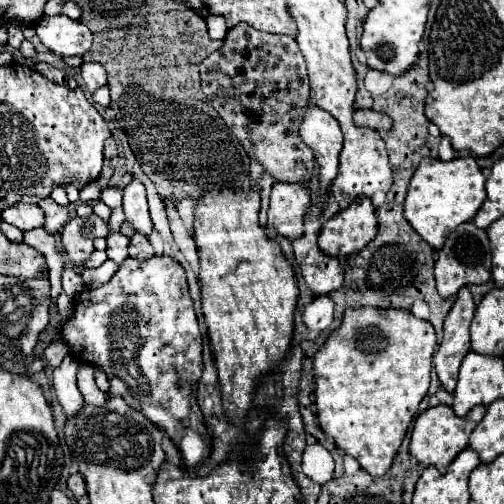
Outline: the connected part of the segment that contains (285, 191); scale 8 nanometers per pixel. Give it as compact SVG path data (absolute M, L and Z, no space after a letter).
M276 182L270 194L266 230L282 234L290 242L304 232L304 216L310 206L310 190L288 182Z

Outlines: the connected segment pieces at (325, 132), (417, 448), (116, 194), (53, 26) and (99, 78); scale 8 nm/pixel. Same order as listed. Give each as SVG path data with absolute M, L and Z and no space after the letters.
M310 98L304 118L298 126L298 136L314 152L314 158L320 166L320 194L326 194L338 172L338 154L342 150L340 126Z
M438 404L424 410L416 418L416 424L410 434L410 454L422 466L438 466L444 472L446 466L458 456L458 452L462 452L468 446L468 438L476 428L476 424L482 420L484 412L486 412L486 406L474 406L464 418L458 418L452 412L452 406L446 406L446 404Z
M104 188L104 192L102 192L102 202L110 208L110 210L114 210L114 208L120 208L122 206L122 192L118 190L118 188Z
M64 14L60 16L42 16L34 24L40 42L58 56L82 56L92 46L90 30Z
M84 62L80 66L80 76L82 76L82 82L84 82L88 94L94 94L98 88L102 88L106 84L106 70L98 62Z

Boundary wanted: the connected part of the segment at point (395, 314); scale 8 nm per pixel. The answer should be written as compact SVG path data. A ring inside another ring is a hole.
M348 308L342 326L330 334L326 344L314 356L316 378L316 406L318 420L324 434L332 436L348 456L356 458L370 476L384 476L408 432L418 404L428 392L432 356L436 352L436 334L430 322L416 318L406 310L396 308ZM374 338L376 350L364 350L364 342Z

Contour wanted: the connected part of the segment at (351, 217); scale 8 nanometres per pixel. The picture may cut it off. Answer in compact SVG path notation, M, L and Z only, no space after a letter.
M358 198L322 226L318 246L324 256L352 256L376 236L376 230L378 220L372 202L368 198Z

